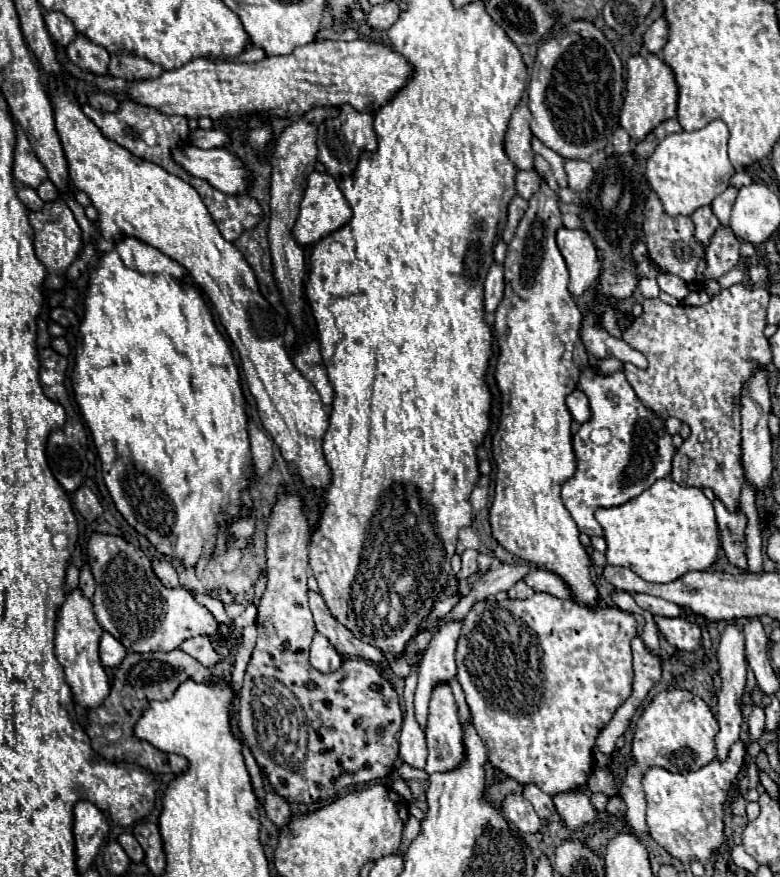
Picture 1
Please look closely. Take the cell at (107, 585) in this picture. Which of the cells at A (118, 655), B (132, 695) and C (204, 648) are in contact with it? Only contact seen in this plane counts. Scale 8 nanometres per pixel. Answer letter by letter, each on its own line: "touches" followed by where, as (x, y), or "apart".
A: touches (117, 640)
B: touches (152, 651)
C: touches (194, 637)

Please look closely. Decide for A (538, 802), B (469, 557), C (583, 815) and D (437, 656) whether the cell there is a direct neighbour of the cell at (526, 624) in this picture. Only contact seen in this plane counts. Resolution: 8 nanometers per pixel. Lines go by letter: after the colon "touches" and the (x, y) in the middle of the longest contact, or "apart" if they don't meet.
A: touches (539, 788)
B: apart
C: touches (564, 791)
D: touches (456, 647)

